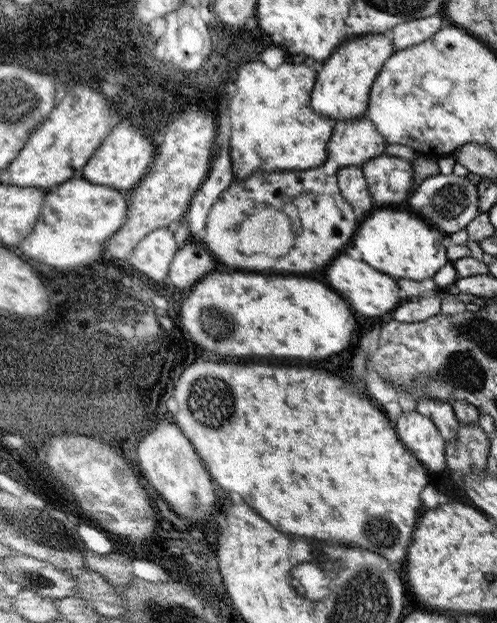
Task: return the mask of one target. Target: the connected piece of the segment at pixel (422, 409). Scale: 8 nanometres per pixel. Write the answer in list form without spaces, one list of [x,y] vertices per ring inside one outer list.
[[[421,397],[415,401],[414,407],[416,412],[432,421],[444,442],[451,442],[455,438],[457,420],[450,404]]]

